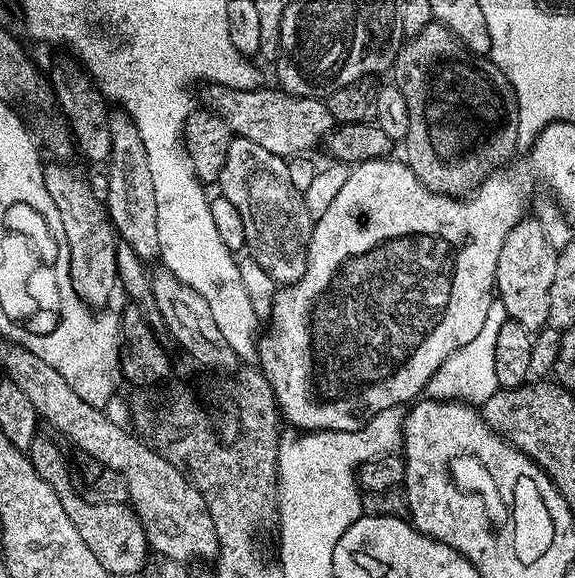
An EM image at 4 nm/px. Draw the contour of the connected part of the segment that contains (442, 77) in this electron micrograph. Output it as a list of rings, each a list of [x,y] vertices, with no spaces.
[[[432,23],[425,26],[419,34],[413,38],[404,40],[399,46],[399,54],[395,64],[389,70],[393,83],[405,95],[405,104],[409,106],[409,135],[405,142],[407,148],[406,165],[411,168],[413,175],[417,175],[419,182],[425,187],[429,187],[434,193],[446,193],[448,195],[470,195],[482,186],[488,173],[494,173],[497,169],[502,169],[508,164],[507,161],[514,155],[515,149],[520,148],[519,136],[517,135],[517,119],[519,118],[519,108],[515,102],[515,92],[511,90],[511,84],[502,69],[495,66],[495,62],[486,56],[478,53],[471,53],[461,42],[443,25]]]

